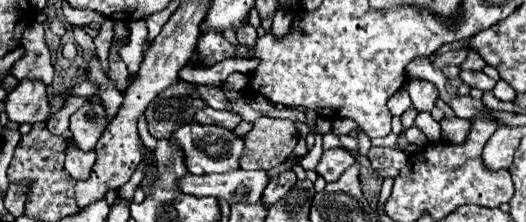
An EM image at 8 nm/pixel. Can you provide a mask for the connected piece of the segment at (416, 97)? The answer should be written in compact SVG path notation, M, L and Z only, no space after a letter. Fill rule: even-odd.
M409 76L407 82L405 82L405 90L409 92L413 106L415 106L415 110L419 110L419 112L423 112L423 110L429 112L429 110L433 110L435 100L439 98L437 86L431 84L431 82L427 82L427 80L421 80L421 78L411 78L411 76Z

